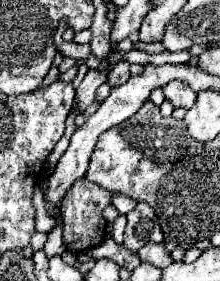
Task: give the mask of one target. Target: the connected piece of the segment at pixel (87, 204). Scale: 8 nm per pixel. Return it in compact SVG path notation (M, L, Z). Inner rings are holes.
M88 178L76 180L62 198L62 218L64 218L64 242L72 252L86 252L90 246L98 246L106 234L106 220L102 218L104 206L110 204L110 192L90 182Z

